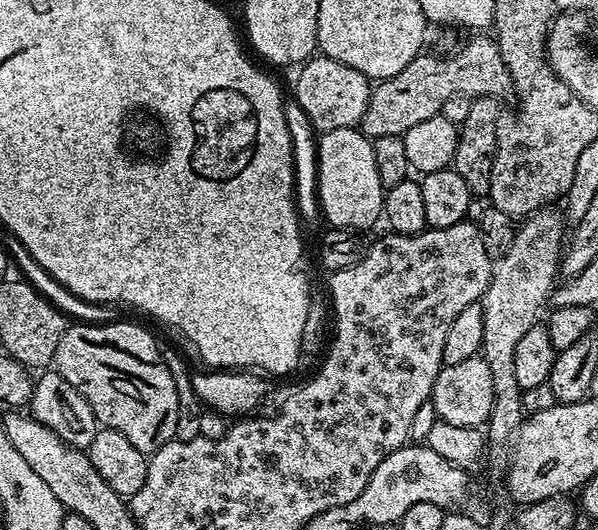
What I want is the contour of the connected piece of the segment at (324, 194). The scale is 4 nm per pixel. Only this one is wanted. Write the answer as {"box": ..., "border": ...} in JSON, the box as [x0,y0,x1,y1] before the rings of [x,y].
{"box":[317,128,386,230],"border":[[[343,128],[323,133],[318,140],[319,164],[317,182],[323,219],[334,228],[361,230],[368,228],[384,211],[386,189],[378,178],[372,140],[356,128]]]}

